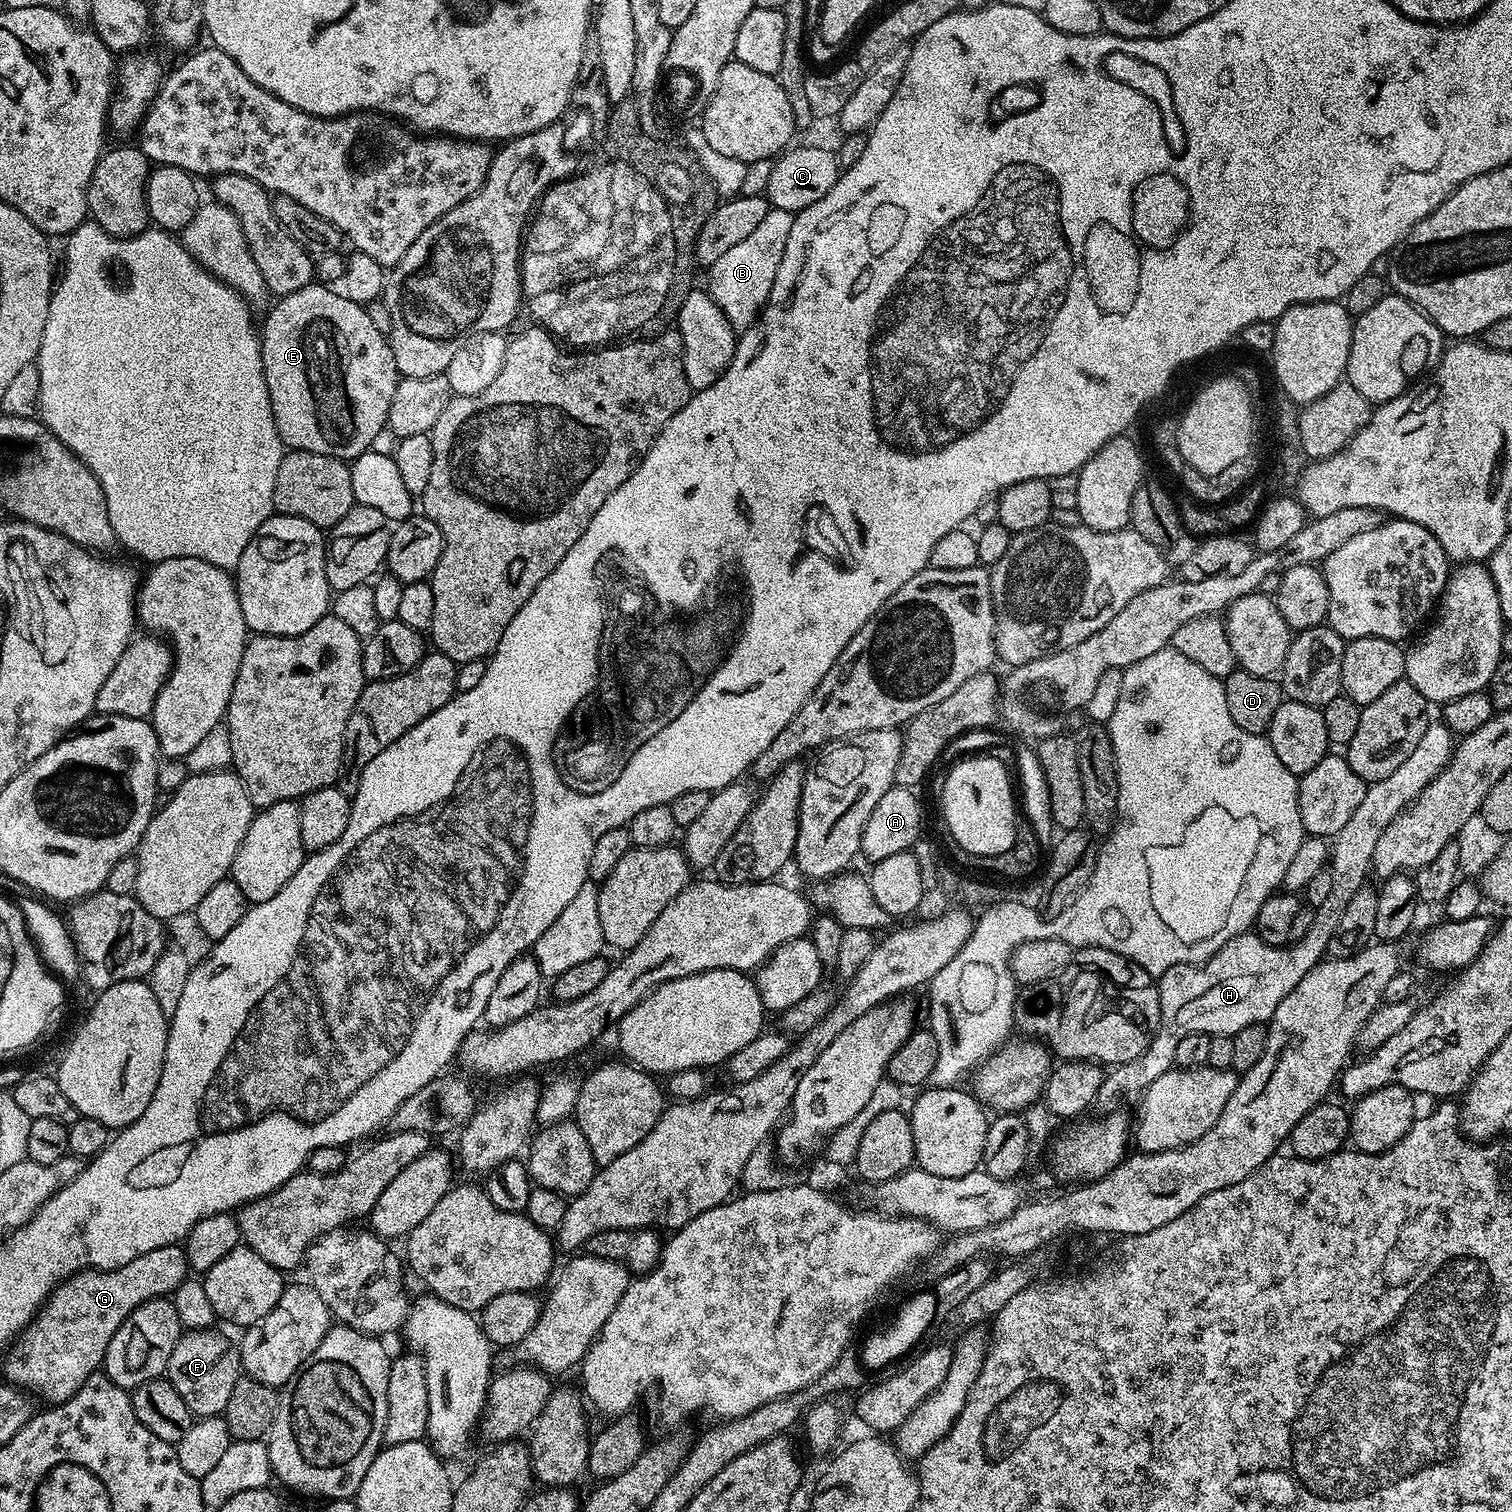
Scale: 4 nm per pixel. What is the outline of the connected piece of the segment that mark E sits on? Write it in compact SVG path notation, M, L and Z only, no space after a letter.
M313 282L307 284L302 290L294 290L294 294L286 294L279 297L275 301L276 305L269 310L264 324L262 320L260 349L262 350L262 362L264 363L264 377L270 394L270 406L274 414L274 422L278 426L278 434L282 438L285 449L326 454L327 456L336 456L339 460L345 462L351 462L357 456L369 451L374 442L374 434L378 434L386 427L388 411L390 410L390 398L394 398L394 390L398 383L398 373L389 337L384 336L382 330L378 330L378 326L374 326L367 307L363 304L356 304L350 298L346 298L343 291L337 290L335 292L332 288L335 287Z

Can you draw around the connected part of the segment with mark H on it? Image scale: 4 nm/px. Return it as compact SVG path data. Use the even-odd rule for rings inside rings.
M1443 722L1429 723L1426 734L1422 734L1418 746L1414 746L1414 751L1410 753L1410 758L1406 758L1406 762L1402 762L1402 766L1398 766L1398 770L1394 770L1394 774L1390 774L1390 778L1382 778L1365 787L1364 797L1358 810L1354 810L1350 822L1346 822L1346 826L1342 826L1342 830L1338 830L1338 834L1331 841L1330 867L1327 869L1330 874L1330 895L1322 902L1320 908L1315 909L1313 925L1310 926L1310 930L1306 930L1306 934L1301 940L1279 948L1262 942L1262 938L1258 938L1255 934L1236 936L1230 942L1226 942L1222 946L1222 950L1218 950L1204 963L1179 964L1166 970L1158 977L1160 1025L1156 1036L1141 1056L1125 1064L1115 1065L1105 1075L1102 1086L1096 1095L1096 1104L1099 1107L1104 1107L1104 1110L1119 1109L1121 1107L1120 1099L1123 1096L1128 1096L1131 1092L1143 1093L1144 1089L1150 1087L1154 1082L1154 1078L1162 1078L1162 1074L1171 1072L1176 1062L1174 1050L1178 1050L1178 1042L1182 1038L1186 1038L1186 1034L1206 1032L1211 1037L1232 1037L1235 1032L1242 1030L1242 1026L1267 1025L1274 1010L1278 1010L1278 1002L1282 1002L1282 998L1286 998L1286 994L1290 994L1290 990L1294 990L1294 986L1298 986L1298 982L1302 982L1302 978L1306 978L1306 974L1310 974L1310 970L1315 964L1319 964L1321 960L1325 959L1327 952L1324 951L1327 950L1328 943L1337 939L1339 923L1342 922L1346 906L1354 898L1356 891L1365 887L1367 880L1364 879L1372 872L1374 846L1378 842L1378 838L1382 838L1382 830L1386 830L1386 826L1390 826L1390 822L1394 822L1397 814L1403 812L1408 805L1413 804L1418 798L1418 794L1422 794L1422 790L1426 790L1428 783L1450 762L1453 751L1454 733L1452 729Z

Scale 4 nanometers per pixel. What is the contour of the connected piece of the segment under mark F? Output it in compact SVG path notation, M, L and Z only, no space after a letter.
M185 1331L174 1346L166 1369L166 1379L182 1394L182 1402L196 1418L224 1413L230 1394L234 1394L234 1382L242 1375L239 1347L231 1348L227 1338L214 1331Z

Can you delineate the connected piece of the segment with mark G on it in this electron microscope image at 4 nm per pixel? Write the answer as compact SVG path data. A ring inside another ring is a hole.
M171 1244L158 1246L158 1250L150 1250L150 1254L142 1254L134 1258L134 1262L126 1262L126 1266L121 1268L109 1272L85 1270L63 1280L57 1288L53 1288L40 1313L28 1323L27 1328L9 1347L3 1357L3 1379L21 1390L37 1392L42 1399L48 1400L44 1402L49 1405L65 1404L86 1382L86 1378L90 1378L90 1374L94 1374L103 1365L110 1338L114 1338L118 1326L126 1322L129 1314L138 1306L142 1306L142 1302L171 1297L175 1289L189 1279L189 1276L188 1255L180 1244Z

